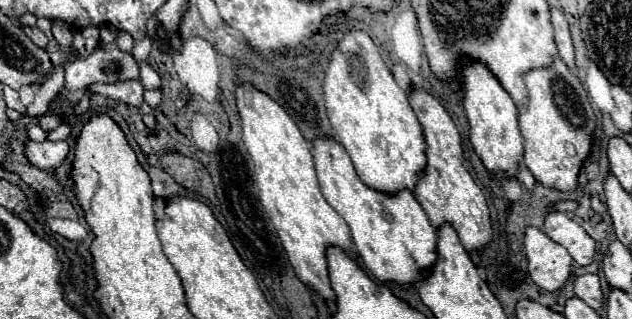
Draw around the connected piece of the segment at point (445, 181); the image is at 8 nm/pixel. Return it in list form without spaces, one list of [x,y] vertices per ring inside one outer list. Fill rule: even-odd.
[[[413,87],[409,93],[409,103],[423,127],[423,137],[427,145],[427,165],[415,183],[415,199],[425,209],[433,227],[449,221],[459,233],[459,239],[467,251],[481,249],[485,243],[491,241],[490,212],[481,189],[463,167],[463,147],[457,127],[443,109],[443,105],[425,89]]]

